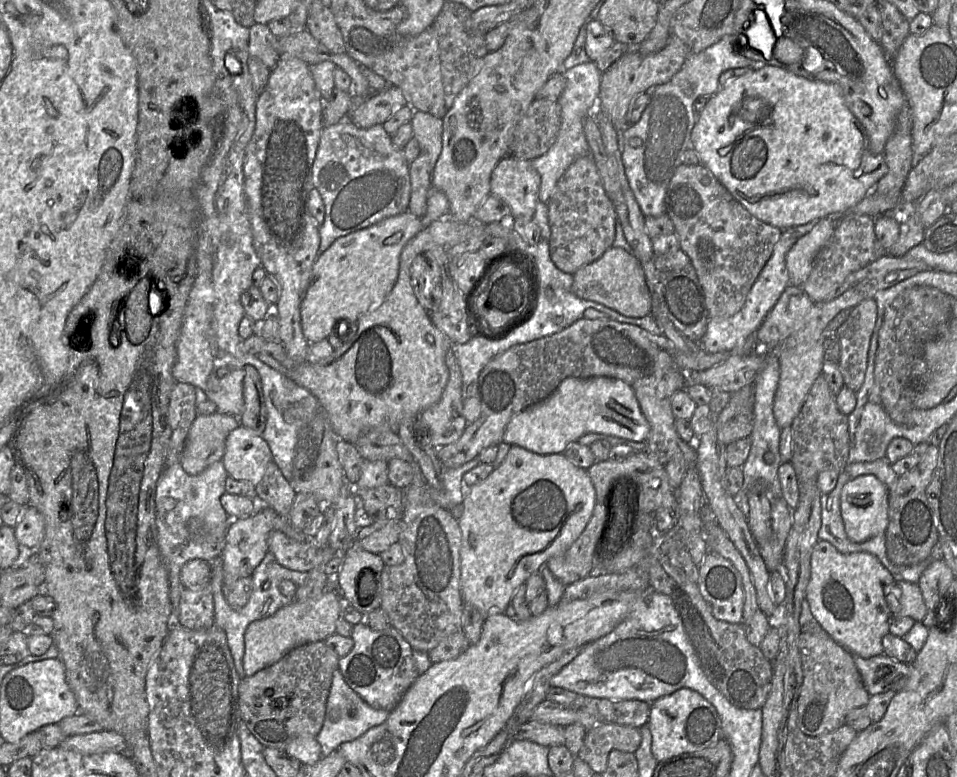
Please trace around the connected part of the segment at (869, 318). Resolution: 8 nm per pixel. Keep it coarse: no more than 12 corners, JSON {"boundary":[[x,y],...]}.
{"boundary":[[876,302],[852,309],[836,331],[839,370],[855,393],[864,381]]}

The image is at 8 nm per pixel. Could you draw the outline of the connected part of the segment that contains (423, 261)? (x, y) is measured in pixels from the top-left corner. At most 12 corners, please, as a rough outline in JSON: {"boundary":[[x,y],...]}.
{"boundary":[[423,254],[410,273],[414,294],[430,315],[435,286],[432,267]]}

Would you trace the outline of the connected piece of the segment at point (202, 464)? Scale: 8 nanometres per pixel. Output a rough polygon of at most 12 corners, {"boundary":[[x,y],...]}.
{"boundary":[[197,415],[180,457],[197,475],[222,459],[239,417]]}

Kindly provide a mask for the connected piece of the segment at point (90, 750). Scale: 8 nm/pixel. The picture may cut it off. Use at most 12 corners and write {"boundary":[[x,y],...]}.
{"boundary":[[102,730],[60,743],[84,754],[127,753],[126,738]]}

